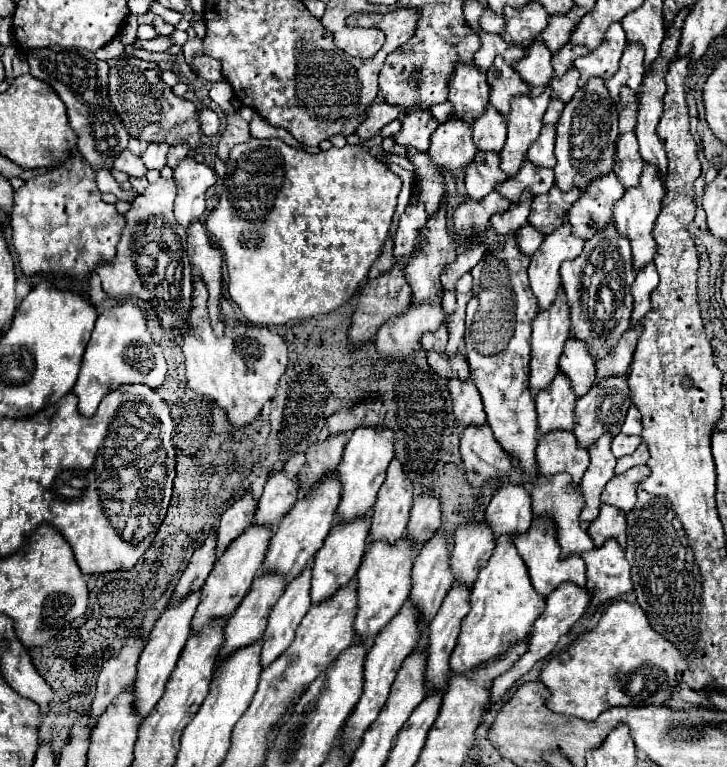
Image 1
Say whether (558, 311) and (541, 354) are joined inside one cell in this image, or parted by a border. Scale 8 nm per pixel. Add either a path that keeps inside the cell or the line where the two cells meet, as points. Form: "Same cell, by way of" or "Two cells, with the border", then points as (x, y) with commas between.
Same cell, by way of (552, 333)

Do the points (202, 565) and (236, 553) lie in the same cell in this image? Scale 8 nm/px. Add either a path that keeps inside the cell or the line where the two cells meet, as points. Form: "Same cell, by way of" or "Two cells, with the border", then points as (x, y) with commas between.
Two cells, with the border (200, 591), (208, 575), (210, 575), (210, 571), (214, 568), (218, 555)

